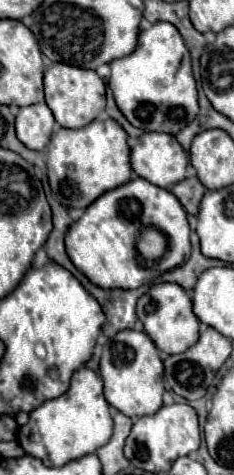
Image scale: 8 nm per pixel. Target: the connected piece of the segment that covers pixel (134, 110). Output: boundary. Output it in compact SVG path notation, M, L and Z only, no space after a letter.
M154 23L138 37L134 53L110 63L112 75L108 85L124 117L144 131L176 135L198 115L198 91L192 75L190 53L182 35L172 23Z

